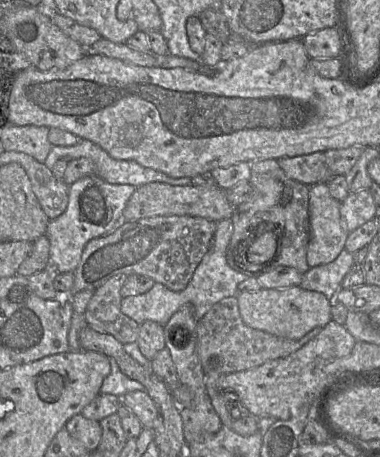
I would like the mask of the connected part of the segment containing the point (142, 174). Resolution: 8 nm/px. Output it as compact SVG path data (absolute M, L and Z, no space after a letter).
M80 139L80 141L74 146L53 146L47 159L45 160L45 165L53 171L57 161L61 159L70 162L72 160L79 159L82 157L92 160L96 166L96 174L105 181L112 184L128 184L128 185L133 185L134 187L139 187L153 182L164 182L171 185L192 185L192 180L196 178L196 177L173 178L160 171L144 167L141 164L137 163L136 161L119 160L112 158L99 145L87 139Z

